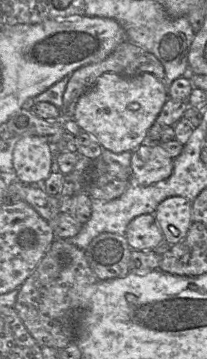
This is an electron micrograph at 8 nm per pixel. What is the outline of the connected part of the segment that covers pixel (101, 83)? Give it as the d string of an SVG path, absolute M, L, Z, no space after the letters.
M106 72L98 77L92 88L81 95L77 101L73 119L82 131L93 136L103 148L113 153L134 151L141 144L147 142L148 130L168 98L166 86L151 73L119 75L113 72Z

